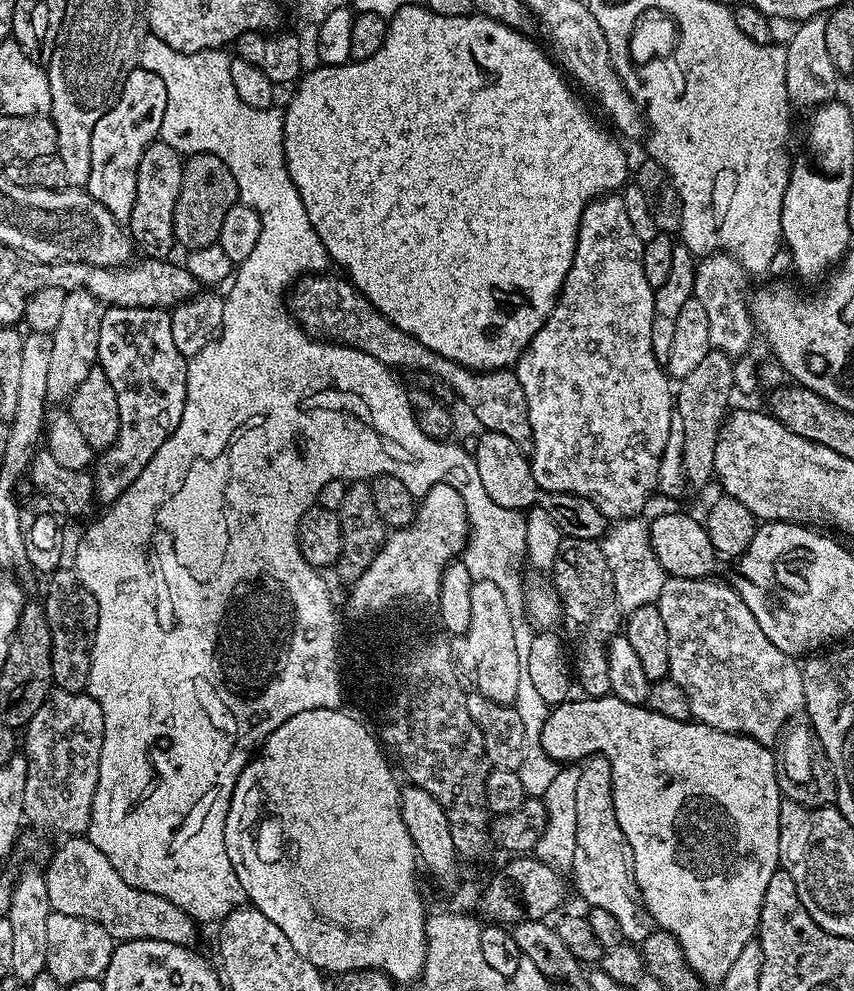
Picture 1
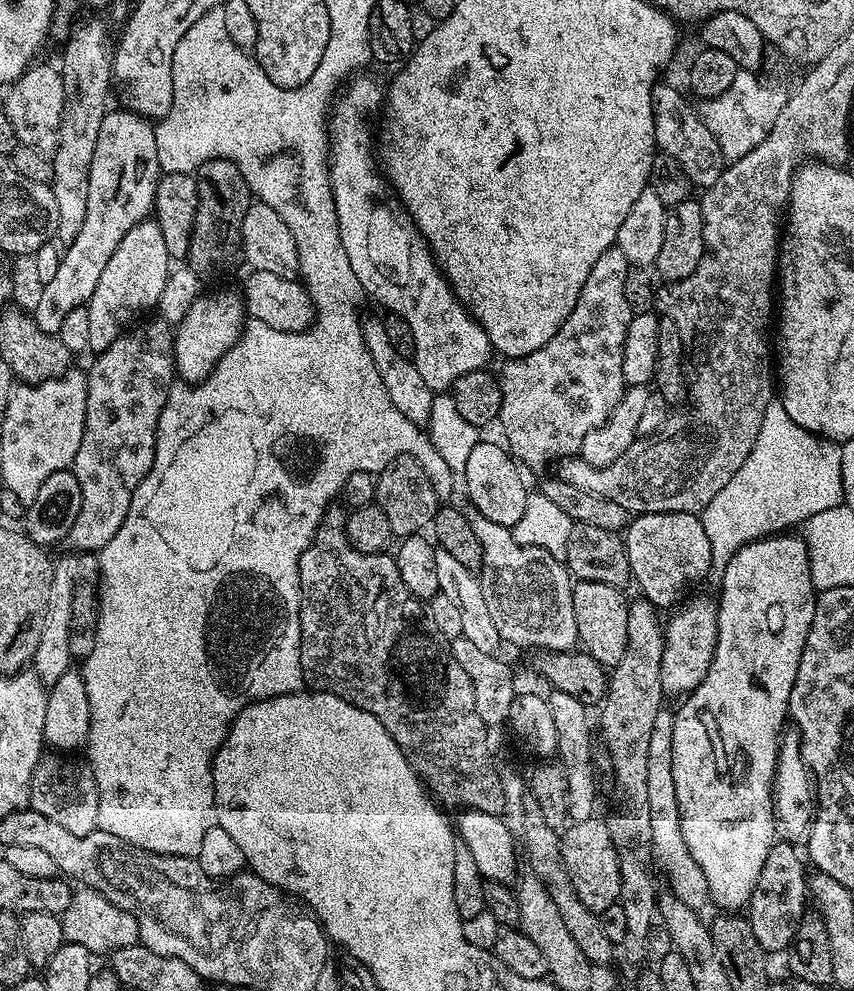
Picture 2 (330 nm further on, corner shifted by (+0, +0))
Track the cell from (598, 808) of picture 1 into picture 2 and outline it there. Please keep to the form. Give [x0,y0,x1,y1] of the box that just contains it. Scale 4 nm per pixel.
[646,710,712,910]

